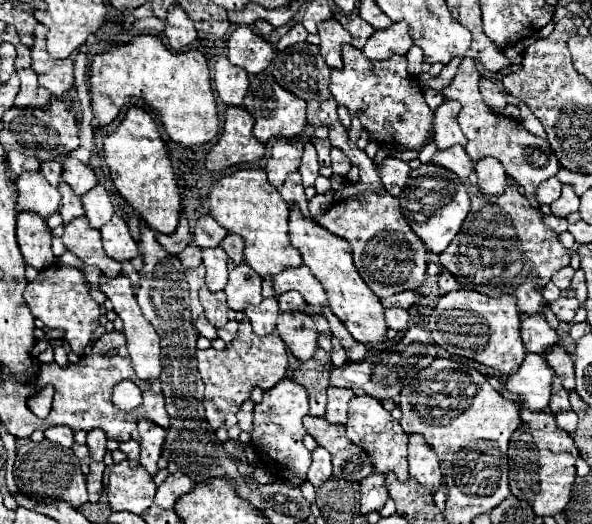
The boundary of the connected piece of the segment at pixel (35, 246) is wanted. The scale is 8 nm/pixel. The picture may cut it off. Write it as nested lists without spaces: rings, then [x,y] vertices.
[[[19,212],[17,216],[17,242],[25,262],[37,270],[49,268],[57,262],[51,252],[51,232],[41,216]]]

